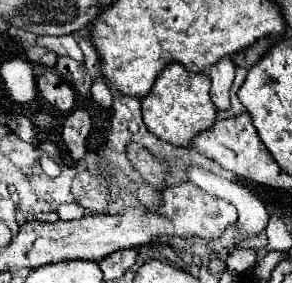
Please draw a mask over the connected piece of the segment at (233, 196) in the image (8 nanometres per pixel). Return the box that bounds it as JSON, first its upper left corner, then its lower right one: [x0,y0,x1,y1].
[188,166,270,248]

